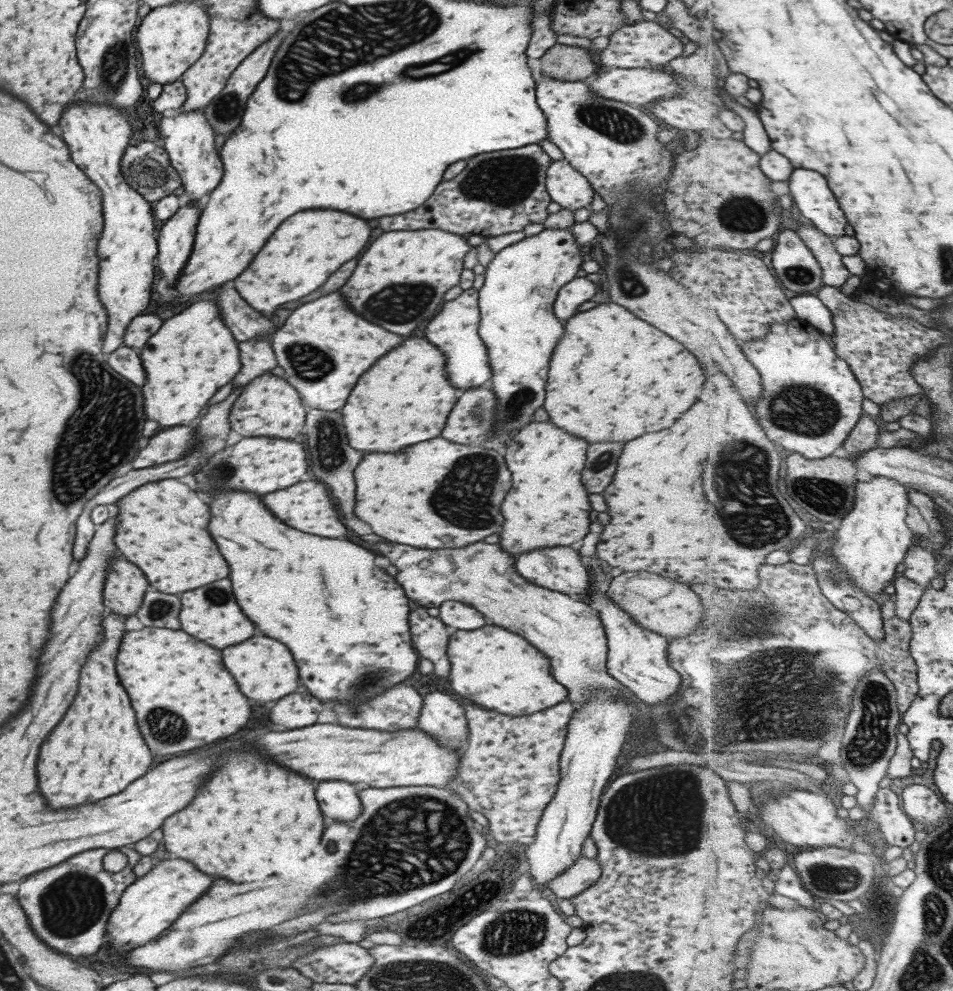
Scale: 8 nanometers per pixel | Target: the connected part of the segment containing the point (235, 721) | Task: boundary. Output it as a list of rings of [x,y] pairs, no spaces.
[[[141,628],[125,632],[115,670],[135,710],[141,738],[157,756],[187,752],[231,736],[251,716],[251,706],[223,668],[219,650],[181,630]]]

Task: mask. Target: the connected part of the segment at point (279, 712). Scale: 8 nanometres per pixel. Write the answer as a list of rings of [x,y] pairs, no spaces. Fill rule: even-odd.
[[[293,692],[275,702],[275,706],[269,710],[269,722],[275,726],[283,726],[287,730],[303,728],[315,724],[319,712],[321,704],[311,694]]]

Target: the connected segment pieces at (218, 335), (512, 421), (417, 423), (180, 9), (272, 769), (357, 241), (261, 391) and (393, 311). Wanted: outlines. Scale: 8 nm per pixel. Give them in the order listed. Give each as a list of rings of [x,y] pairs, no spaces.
[[[205,300],[184,310],[169,318],[169,322],[165,320],[139,354],[145,370],[145,384],[141,388],[145,420],[153,420],[159,426],[189,424],[217,388],[232,380],[240,369],[238,342],[228,328],[221,328],[217,306]]]
[[[544,228],[535,236],[525,236],[517,243],[506,246],[485,266],[484,280],[478,290],[477,334],[485,344],[487,360],[491,368],[488,383],[491,392],[497,398],[495,421],[493,421],[495,425],[491,429],[489,439],[485,439],[485,444],[501,444],[504,449],[513,436],[525,424],[531,422],[531,414],[543,404],[543,394],[545,394],[543,388],[545,388],[549,356],[553,354],[553,348],[563,334],[563,326],[552,311],[553,302],[557,291],[575,277],[581,263],[579,246],[575,244],[575,238],[569,229]]]
[[[407,338],[403,344],[385,356],[381,356],[373,368],[369,368],[349,392],[347,402],[341,408],[341,420],[345,426],[345,434],[349,446],[361,454],[369,452],[397,452],[411,444],[431,440],[440,436],[439,432],[445,426],[445,418],[455,404],[455,388],[443,374],[443,356],[423,338]]]
[[[175,1],[150,9],[135,32],[145,76],[161,86],[180,79],[181,73],[201,56],[207,42],[208,26],[207,11],[197,1]]]
[[[229,752],[225,754],[221,760],[219,760],[219,770],[201,786],[201,790],[197,792],[197,796],[193,798],[193,802],[183,808],[181,812],[168,816],[160,826],[162,832],[163,848],[166,852],[170,852],[174,858],[181,858],[183,860],[189,860],[199,872],[205,872],[207,876],[213,876],[213,878],[223,878],[223,880],[229,880],[233,884],[241,884],[241,882],[251,882],[251,880],[263,880],[265,876],[269,874],[277,874],[287,862],[293,862],[297,858],[305,858],[311,854],[311,850],[317,846],[319,838],[321,838],[321,832],[323,832],[323,820],[319,808],[317,808],[317,802],[313,798],[313,784],[307,780],[307,778],[301,778],[293,772],[285,772],[281,766],[275,766],[275,764],[269,764],[261,758],[257,758],[255,754],[249,754],[249,752]]]
[[[307,210],[289,216],[277,226],[247,268],[233,280],[239,296],[261,316],[271,318],[279,304],[297,300],[317,290],[343,262],[355,258],[369,240],[365,220],[333,210]]]
[[[267,372],[253,378],[241,388],[241,394],[237,394],[229,410],[229,426],[239,436],[267,436],[296,441],[302,435],[305,412],[306,408],[297,390],[289,386],[282,377]]]
[[[445,230],[385,232],[359,256],[353,274],[339,288],[343,300],[363,320],[393,334],[407,336],[423,320],[433,318],[443,294],[458,284],[463,258],[471,246],[465,236]]]

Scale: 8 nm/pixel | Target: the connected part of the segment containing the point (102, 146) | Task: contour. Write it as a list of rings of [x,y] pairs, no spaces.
[[[81,97],[79,102],[67,104],[67,110],[61,114],[61,140],[69,148],[73,164],[101,192],[103,228],[96,245],[96,256],[99,260],[97,298],[107,312],[107,332],[103,336],[101,350],[111,352],[123,345],[123,334],[127,324],[135,316],[143,314],[143,310],[149,304],[157,253],[157,241],[153,234],[155,222],[151,206],[138,192],[131,189],[121,176],[121,157],[132,134],[132,126],[122,108],[91,104]]]

